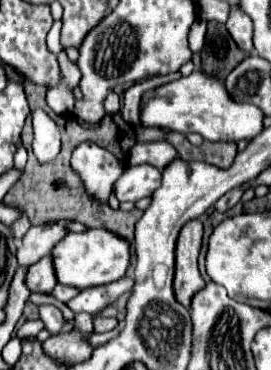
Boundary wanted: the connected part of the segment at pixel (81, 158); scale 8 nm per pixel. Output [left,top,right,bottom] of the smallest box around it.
[70,142,124,204]

